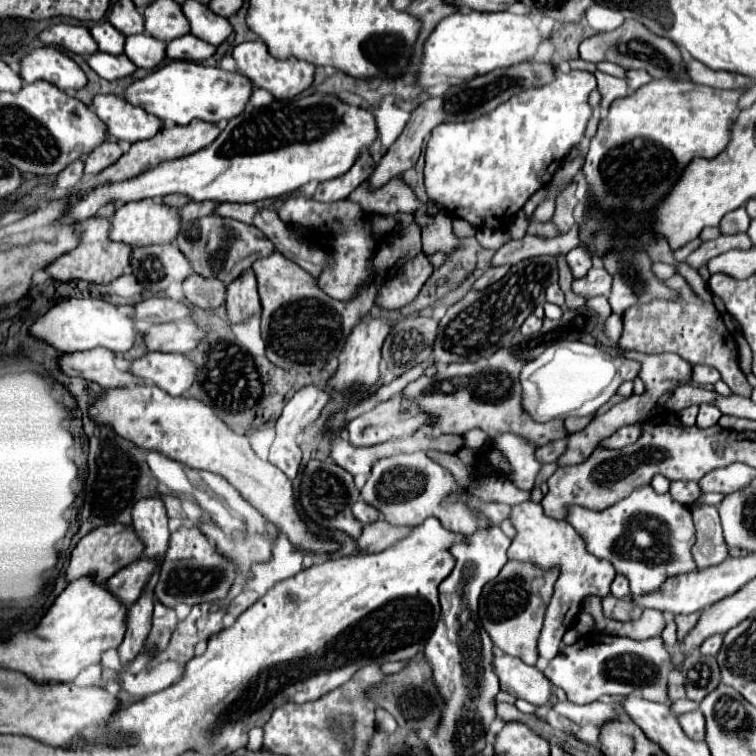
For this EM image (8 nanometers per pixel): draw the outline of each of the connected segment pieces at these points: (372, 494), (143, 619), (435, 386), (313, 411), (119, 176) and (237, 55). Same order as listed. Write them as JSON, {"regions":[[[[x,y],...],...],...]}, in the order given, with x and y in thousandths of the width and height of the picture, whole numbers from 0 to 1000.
{"regions":[[[[545,598],[500,608],[492,616],[492,630],[479,646],[479,659],[524,696],[553,696],[558,688],[574,683],[598,704],[627,706],[632,698],[648,698],[648,693],[643,693],[643,683],[616,672],[616,667],[587,667],[587,659],[595,656],[595,651],[614,651],[614,646],[603,640],[598,624],[574,611],[566,601]]],[[[204,767],[196,772],[193,783],[185,788],[185,794],[169,807],[169,833],[164,841],[164,849],[156,854],[156,868],[161,881],[172,878],[183,862],[188,862],[190,849],[198,839],[198,820],[201,820],[201,788],[198,780],[204,775]]],[[[672,460],[659,463],[656,468],[616,479],[616,481],[593,481],[582,487],[574,500],[558,497],[542,505],[534,519],[532,540],[540,540],[540,532],[548,529],[563,548],[577,553],[574,563],[587,574],[614,574],[624,566],[640,569],[648,579],[659,577],[659,571],[680,571],[683,577],[696,577],[701,587],[725,587],[749,577],[746,556],[735,553],[728,558],[706,558],[701,548],[690,542],[690,511],[688,511],[688,489],[698,476],[680,476]]],[[[405,511],[405,513],[394,516],[394,519],[386,524],[386,529],[376,537],[373,550],[370,550],[368,558],[365,558],[365,579],[362,579],[360,590],[357,590],[354,608],[357,608],[365,619],[370,619],[384,635],[392,632],[394,619],[397,619],[397,608],[399,608],[399,598],[397,598],[397,593],[394,593],[397,574],[402,571],[405,563],[410,563],[410,561],[421,553],[423,542],[429,540],[431,532],[434,532],[434,519],[431,519],[431,516],[418,513],[418,511]]],[[[257,159],[257,161],[251,161],[249,167],[214,169],[206,180],[201,180],[201,183],[196,183],[196,185],[177,188],[169,204],[159,206],[156,214],[151,214],[148,220],[143,220],[143,222],[135,225],[132,230],[108,238],[108,243],[106,243],[98,254],[93,254],[93,257],[95,257],[95,259],[106,259],[106,257],[111,257],[111,254],[127,249],[127,243],[161,241],[161,238],[177,235],[177,233],[193,228],[196,222],[204,222],[204,220],[209,220],[209,217],[214,217],[214,214],[220,214],[220,212],[233,212],[233,209],[241,209],[241,206],[251,206],[251,204],[257,204],[257,201],[262,201],[262,198],[278,193],[278,190],[288,183],[288,177],[291,177],[291,172],[288,172],[283,164],[278,164],[278,161],[267,161],[267,159]]],[[[320,56],[307,66],[307,77],[312,79],[315,95],[325,98],[339,116],[354,119],[365,132],[394,127],[397,122],[410,116],[410,111],[415,106],[415,87],[413,85],[407,85],[402,79],[392,79],[392,77],[381,77],[381,79],[362,77],[354,69],[349,56]]]]}

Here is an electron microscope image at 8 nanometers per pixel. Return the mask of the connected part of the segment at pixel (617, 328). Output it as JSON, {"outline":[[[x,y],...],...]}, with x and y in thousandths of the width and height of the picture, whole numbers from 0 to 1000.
{"outline":[[[808,414],[802,429],[799,429],[799,442],[807,444],[807,450],[812,450],[817,455],[820,444],[824,439],[824,422],[821,417]]]}

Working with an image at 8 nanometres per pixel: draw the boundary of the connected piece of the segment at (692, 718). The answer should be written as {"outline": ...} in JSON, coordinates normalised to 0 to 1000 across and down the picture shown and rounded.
{"outline":[[[926,939],[902,944],[899,950],[902,966],[915,976],[915,979],[931,979],[931,944]]]}

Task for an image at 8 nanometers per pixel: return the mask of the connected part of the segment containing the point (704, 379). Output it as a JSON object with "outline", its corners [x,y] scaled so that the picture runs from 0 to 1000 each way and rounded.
{"outline":[[[918,484],[918,505],[923,508],[947,508],[952,495],[939,484]]]}

